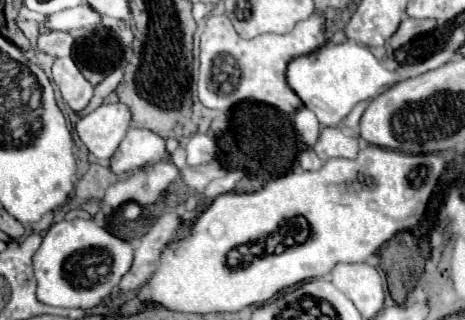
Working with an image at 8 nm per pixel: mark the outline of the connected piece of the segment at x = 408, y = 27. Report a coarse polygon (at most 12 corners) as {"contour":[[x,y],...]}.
{"contour":[[404,17],[390,45],[400,49],[410,39],[436,27],[432,19]]}

